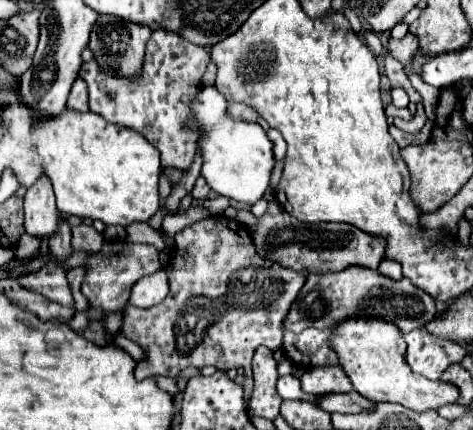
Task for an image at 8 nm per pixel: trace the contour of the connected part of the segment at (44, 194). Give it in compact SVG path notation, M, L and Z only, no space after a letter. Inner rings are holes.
M39 179L25 193L25 233L35 235L37 239L49 239L59 223L67 223L75 227L81 223L79 217L63 217L55 205L55 195L49 179Z

